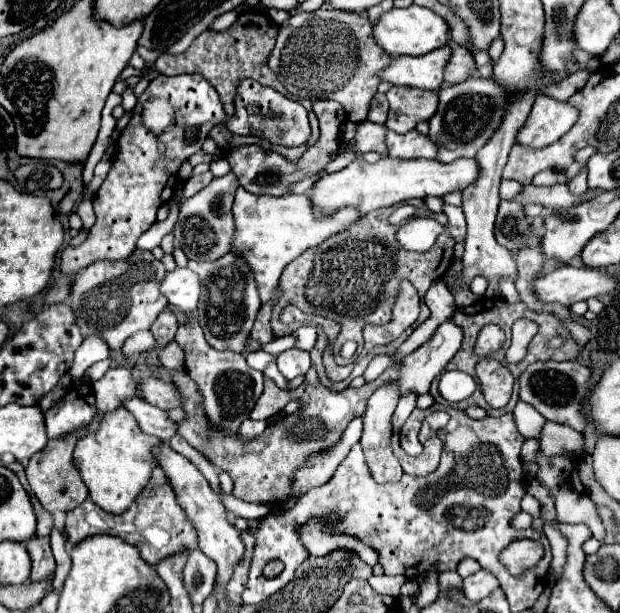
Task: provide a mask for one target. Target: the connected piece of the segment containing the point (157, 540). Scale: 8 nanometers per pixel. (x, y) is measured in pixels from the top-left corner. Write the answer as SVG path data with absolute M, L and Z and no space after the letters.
M156 468L152 472L152 480L150 480L148 488L144 490L144 496L140 496L140 500L136 500L136 504L132 504L132 508L128 508L128 512L108 514L100 506L96 506L92 500L86 500L82 506L78 506L66 514L64 532L68 532L70 544L78 544L80 540L84 540L86 536L92 536L92 534L118 536L118 538L126 540L128 544L134 544L140 550L142 558L148 560L148 564L158 564L170 556L198 548L196 528L188 520L186 512L180 508L174 488L162 468Z

